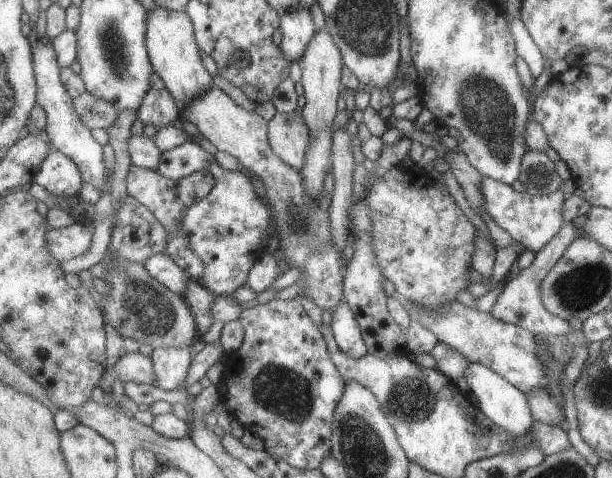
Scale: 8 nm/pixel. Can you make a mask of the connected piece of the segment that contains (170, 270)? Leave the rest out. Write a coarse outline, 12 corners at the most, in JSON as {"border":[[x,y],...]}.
{"border":[[164,253],[146,262],[148,272],[185,297],[192,277]]}

